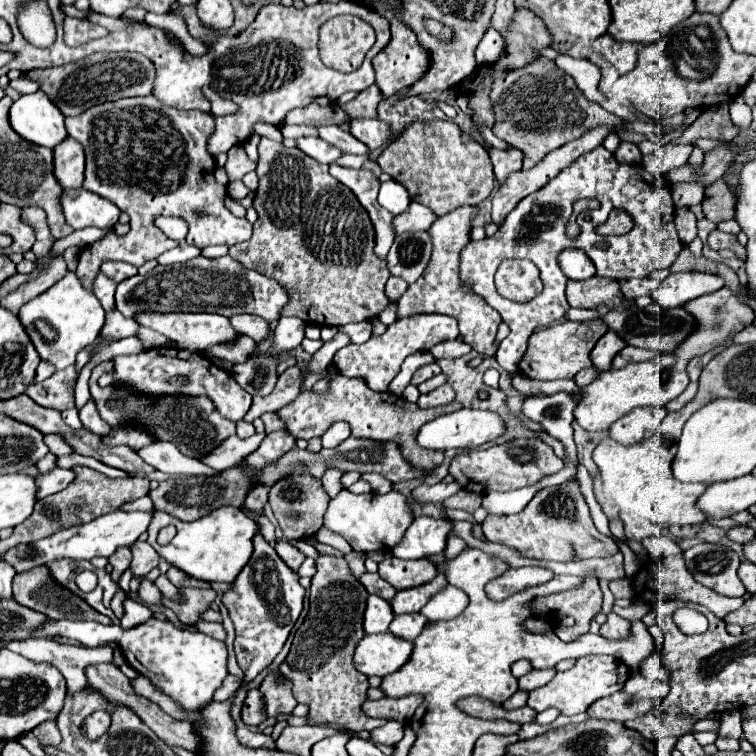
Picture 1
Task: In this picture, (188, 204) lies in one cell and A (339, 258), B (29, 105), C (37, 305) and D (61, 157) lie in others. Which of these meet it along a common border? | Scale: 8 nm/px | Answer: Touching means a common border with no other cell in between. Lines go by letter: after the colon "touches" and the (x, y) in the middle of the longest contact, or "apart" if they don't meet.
A: touches (243, 241)
B: touches (65, 127)
C: touches (81, 283)
D: touches (83, 154)

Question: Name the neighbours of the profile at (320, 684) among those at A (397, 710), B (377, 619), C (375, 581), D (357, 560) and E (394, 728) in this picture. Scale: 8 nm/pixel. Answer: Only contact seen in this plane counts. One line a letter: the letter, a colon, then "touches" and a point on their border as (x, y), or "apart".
A: touches (369, 715)
B: touches (363, 616)
C: touches (363, 586)
D: touches (349, 568)
E: touches (379, 726)

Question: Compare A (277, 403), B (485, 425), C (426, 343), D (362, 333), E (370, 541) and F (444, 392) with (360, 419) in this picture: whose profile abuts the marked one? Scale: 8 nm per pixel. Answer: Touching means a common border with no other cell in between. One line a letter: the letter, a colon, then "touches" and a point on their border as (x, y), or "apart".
A: touches (290, 402)
B: touches (425, 423)
C: touches (362, 379)
D: apart
E: apart
F: touches (433, 407)

